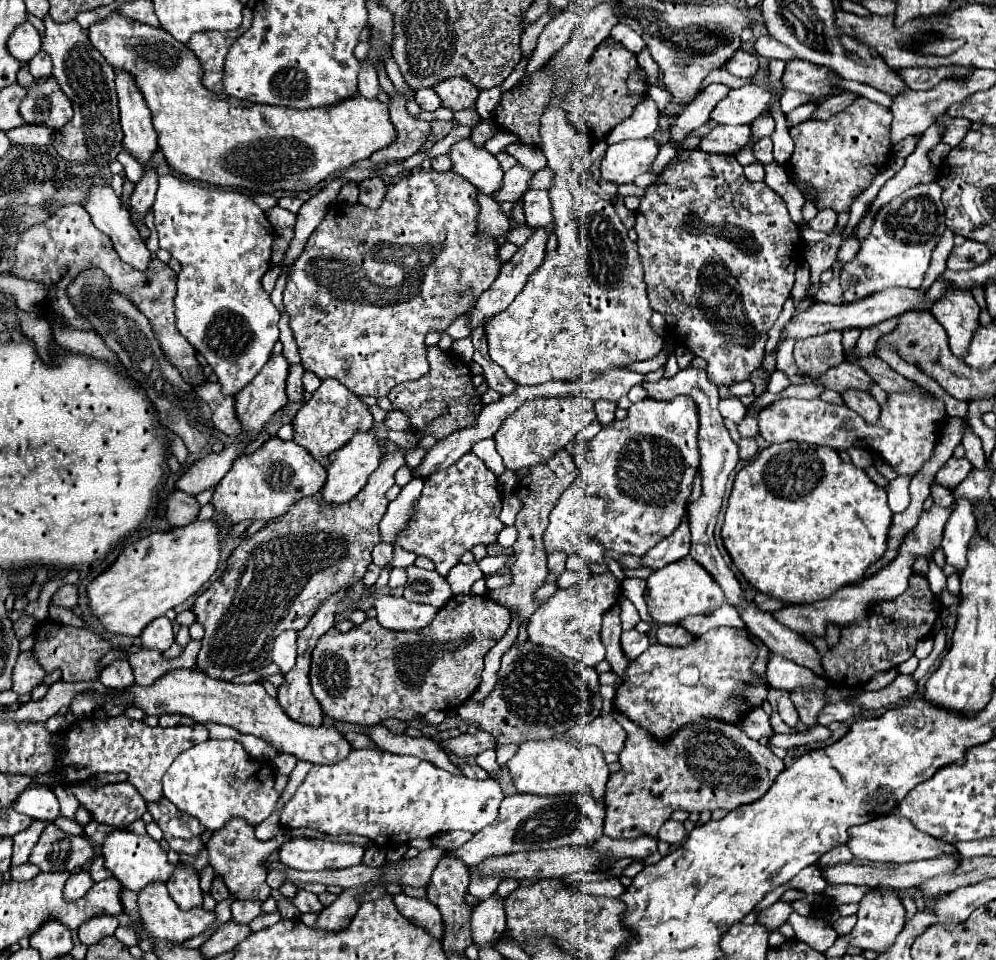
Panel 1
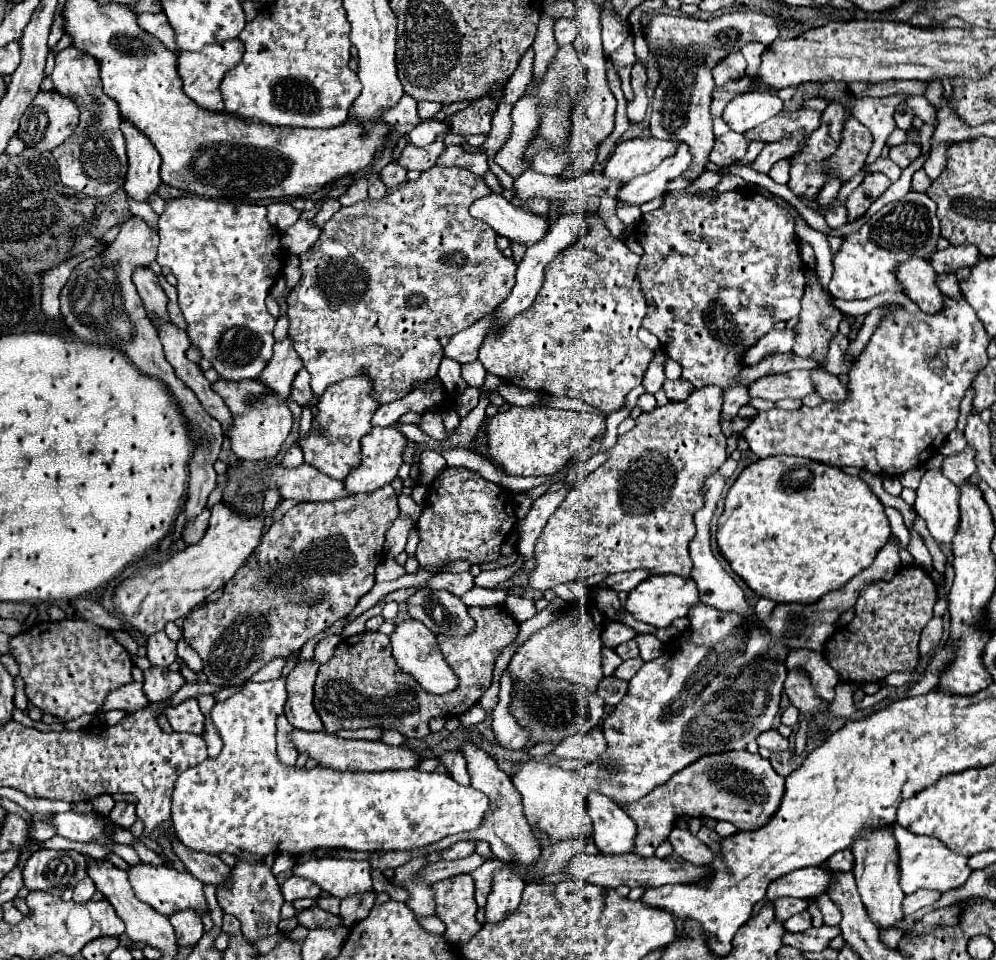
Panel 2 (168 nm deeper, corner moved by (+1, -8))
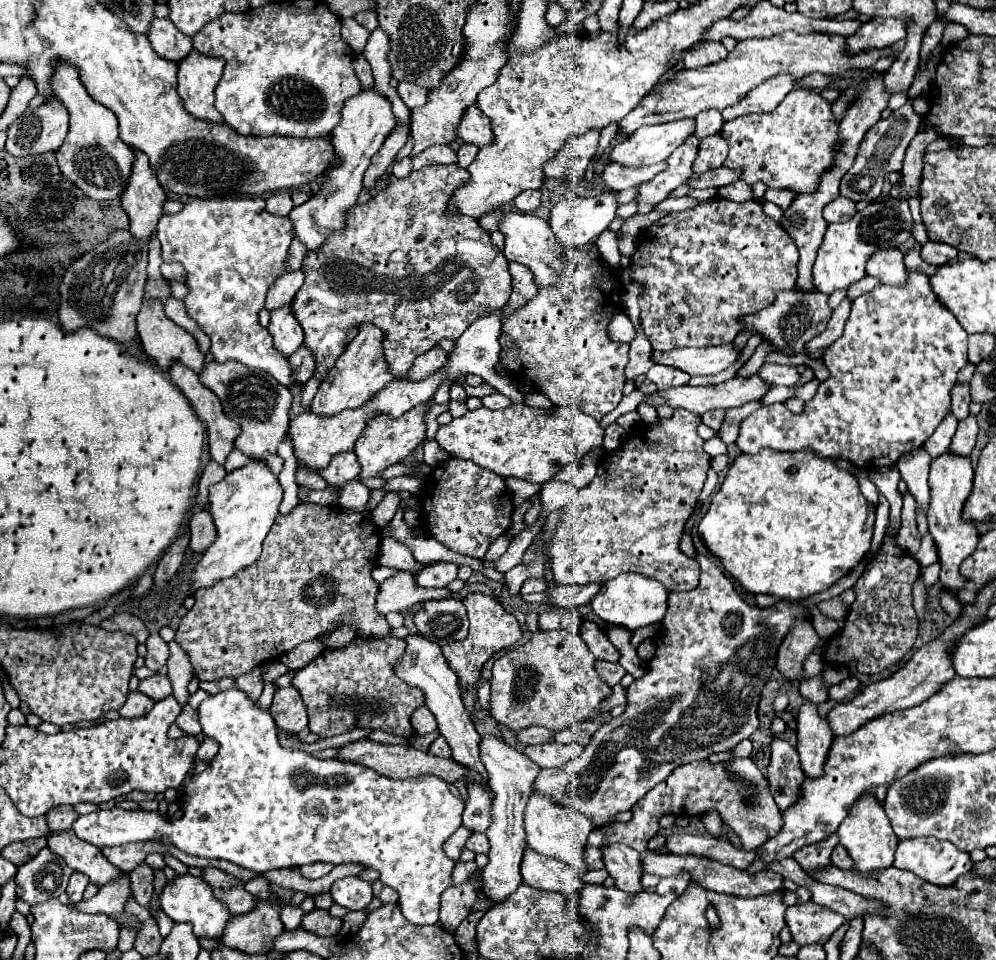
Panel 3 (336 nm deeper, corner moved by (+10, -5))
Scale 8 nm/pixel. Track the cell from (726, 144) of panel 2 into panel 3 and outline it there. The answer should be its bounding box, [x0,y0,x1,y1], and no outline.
[694,134,728,172]

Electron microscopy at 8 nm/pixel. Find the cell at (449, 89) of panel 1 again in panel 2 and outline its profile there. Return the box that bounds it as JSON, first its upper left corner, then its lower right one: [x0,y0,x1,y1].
[445,97,497,135]

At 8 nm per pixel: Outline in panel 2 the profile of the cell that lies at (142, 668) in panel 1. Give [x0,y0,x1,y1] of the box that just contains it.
[143,667,185,703]

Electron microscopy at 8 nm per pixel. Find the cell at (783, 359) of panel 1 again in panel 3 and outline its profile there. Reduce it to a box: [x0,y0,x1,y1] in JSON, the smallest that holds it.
[646,374,770,416]

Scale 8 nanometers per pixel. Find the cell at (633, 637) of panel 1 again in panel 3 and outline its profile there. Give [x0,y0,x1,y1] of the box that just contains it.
[580,620,620,662]

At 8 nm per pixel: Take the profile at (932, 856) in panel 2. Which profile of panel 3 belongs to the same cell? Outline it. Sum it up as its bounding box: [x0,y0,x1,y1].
[896,838,972,886]

